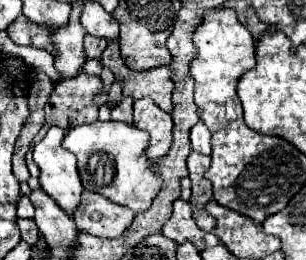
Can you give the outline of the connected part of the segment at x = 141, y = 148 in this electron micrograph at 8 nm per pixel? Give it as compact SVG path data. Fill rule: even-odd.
M97 120L93 124L71 128L63 140L63 148L77 158L83 188L89 192L99 192L115 204L131 208L133 212L147 210L153 204L157 192L161 190L161 174L153 170L153 162L145 156L147 146L147 132L139 130L137 126L113 120Z

